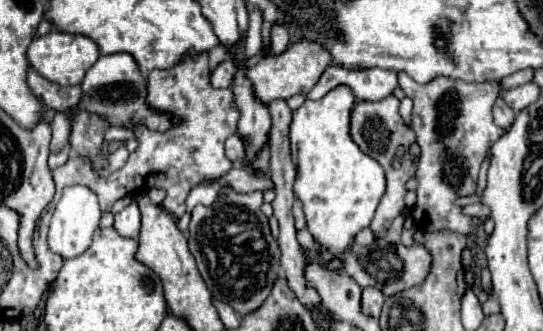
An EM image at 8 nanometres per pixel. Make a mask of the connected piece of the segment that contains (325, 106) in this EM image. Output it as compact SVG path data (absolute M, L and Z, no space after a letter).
M338 86L320 100L304 100L304 104L292 112L290 124L290 144L296 148L298 168L294 194L304 206L306 228L316 244L320 244L324 252L334 254L332 260L324 262L324 268L330 272L342 272L344 260L340 254L350 252L354 236L370 224L386 186L382 166L350 140L348 126L354 102L356 98L350 88Z

